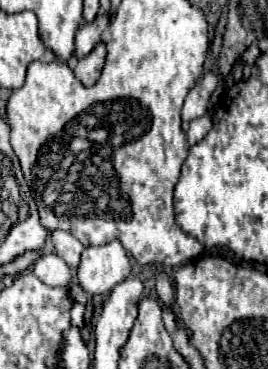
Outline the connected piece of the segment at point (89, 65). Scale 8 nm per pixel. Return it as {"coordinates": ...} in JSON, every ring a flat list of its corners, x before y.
{"coordinates":[[100,43,84,59,78,61,78,65,74,67,76,79,80,79,82,85,92,87,104,69,104,61,106,61,106,47,104,47,104,43]]}

